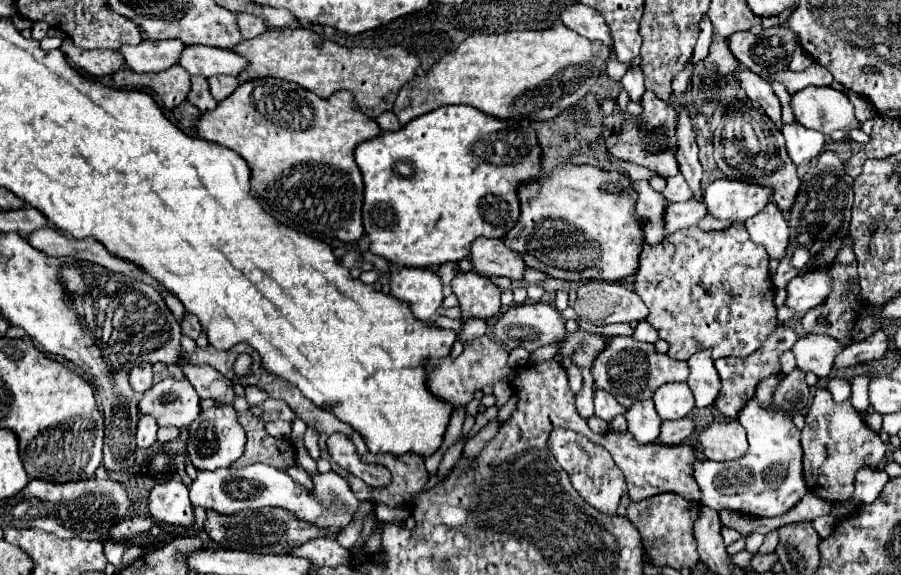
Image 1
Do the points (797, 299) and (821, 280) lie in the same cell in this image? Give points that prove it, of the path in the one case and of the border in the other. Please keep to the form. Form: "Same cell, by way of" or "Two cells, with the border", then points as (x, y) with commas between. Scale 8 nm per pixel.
Same cell, by way of (796, 296)

